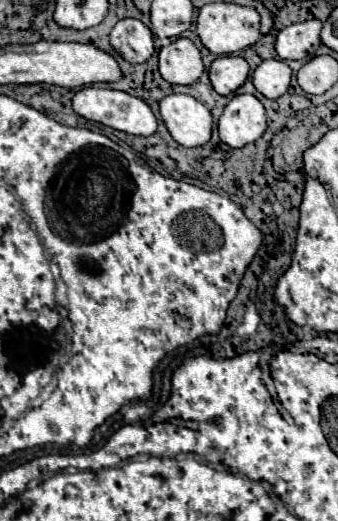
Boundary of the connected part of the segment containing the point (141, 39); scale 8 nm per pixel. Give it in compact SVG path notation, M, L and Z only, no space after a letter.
M121 19L111 31L113 49L129 63L145 63L153 51L153 33L139 19Z

